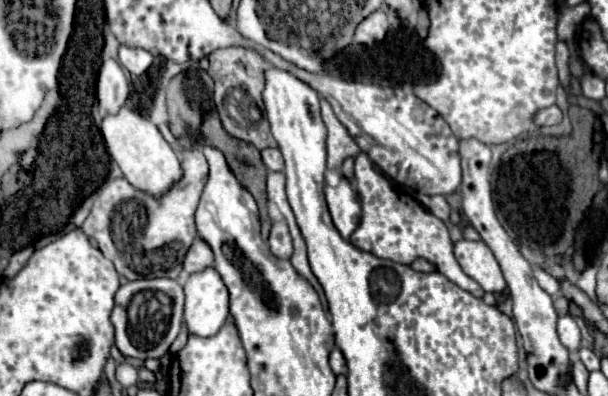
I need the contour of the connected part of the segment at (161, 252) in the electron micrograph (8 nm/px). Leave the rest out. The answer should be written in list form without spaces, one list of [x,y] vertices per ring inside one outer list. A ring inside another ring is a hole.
[[[198,146],[192,148],[178,148],[182,154],[182,168],[184,176],[182,180],[168,192],[164,198],[148,198],[148,194],[140,194],[134,186],[130,186],[124,178],[114,180],[96,200],[92,206],[90,216],[82,224],[82,232],[96,242],[100,252],[112,260],[116,272],[124,276],[126,280],[146,280],[146,278],[178,278],[182,272],[182,262],[196,238],[196,226],[194,226],[194,212],[200,200],[200,194],[208,180],[208,162]]]

